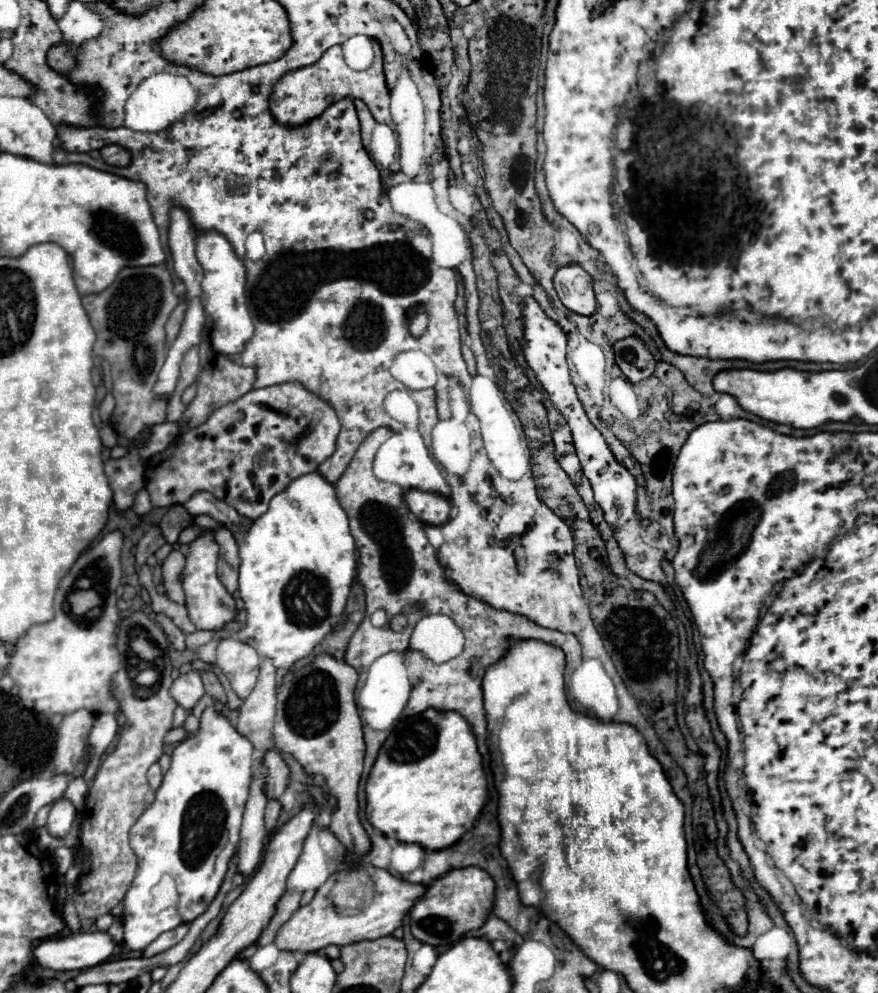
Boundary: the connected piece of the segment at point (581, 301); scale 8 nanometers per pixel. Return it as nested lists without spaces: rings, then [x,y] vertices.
[[[580,266],[560,268],[554,276],[554,288],[568,310],[580,316],[592,316],[596,312],[592,278]]]

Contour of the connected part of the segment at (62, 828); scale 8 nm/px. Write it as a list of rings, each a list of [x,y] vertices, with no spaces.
[[[60,798],[52,804],[52,810],[48,814],[48,822],[46,822],[46,828],[52,836],[56,838],[66,838],[66,834],[70,832],[70,826],[76,818],[76,808],[70,800],[66,798]]]

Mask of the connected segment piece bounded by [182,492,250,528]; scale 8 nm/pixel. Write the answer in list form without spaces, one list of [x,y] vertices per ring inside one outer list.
[[[196,492],[182,506],[192,516],[196,516],[196,514],[208,514],[208,516],[214,516],[218,522],[224,522],[224,524],[244,524],[246,528],[250,526],[248,518],[240,516],[234,508],[230,508],[224,500],[218,500],[212,492]]]

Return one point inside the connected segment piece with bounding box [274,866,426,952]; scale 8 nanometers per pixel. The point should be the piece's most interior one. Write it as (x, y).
(318, 924)

